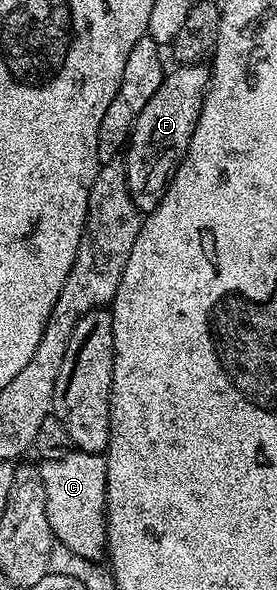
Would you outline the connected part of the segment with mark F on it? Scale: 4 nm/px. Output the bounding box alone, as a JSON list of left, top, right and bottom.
[123,63,211,211]

